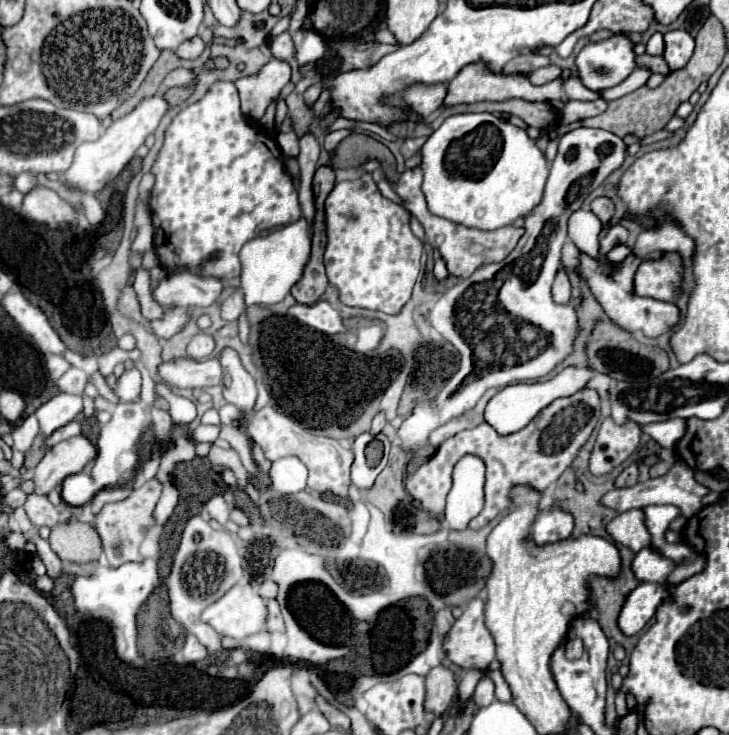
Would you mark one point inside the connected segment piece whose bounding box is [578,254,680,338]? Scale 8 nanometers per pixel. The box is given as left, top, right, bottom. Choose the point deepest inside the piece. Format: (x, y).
(613, 288)

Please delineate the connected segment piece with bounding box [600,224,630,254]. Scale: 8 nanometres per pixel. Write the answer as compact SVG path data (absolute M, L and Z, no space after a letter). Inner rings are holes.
M614 224L614 226L610 226L608 234L600 240L600 252L606 254L612 246L616 246L616 244L624 244L624 242L628 240L628 234L630 234L630 232L628 232L622 224Z

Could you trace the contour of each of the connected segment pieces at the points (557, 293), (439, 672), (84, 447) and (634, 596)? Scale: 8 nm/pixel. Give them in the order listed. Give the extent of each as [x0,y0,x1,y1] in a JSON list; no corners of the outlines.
[[552,268,570,304],[426,666,458,716],[34,436,94,494],[618,582,668,634]]

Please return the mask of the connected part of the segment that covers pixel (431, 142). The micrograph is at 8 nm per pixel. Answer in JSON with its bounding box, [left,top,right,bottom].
[420,112,548,230]

